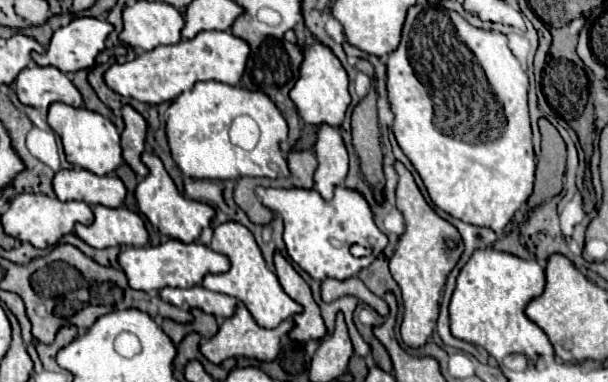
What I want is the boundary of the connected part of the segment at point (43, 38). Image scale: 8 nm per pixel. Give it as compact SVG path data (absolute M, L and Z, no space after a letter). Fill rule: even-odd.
M48 24L30 26L30 28L24 28L24 30L20 30L20 32L24 32L24 34L30 36L30 38L34 38L34 40L36 40L38 44L42 44L42 46L48 46L50 36L52 36L52 28L50 28Z

